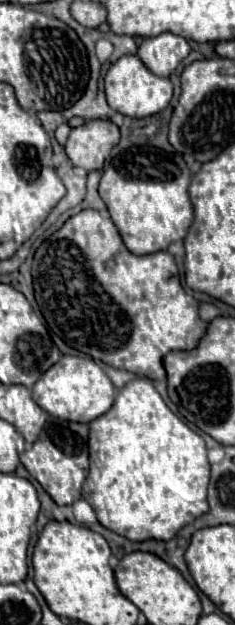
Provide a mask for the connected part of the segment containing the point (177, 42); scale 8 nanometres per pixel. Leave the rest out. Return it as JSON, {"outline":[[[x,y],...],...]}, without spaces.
{"outline":[[[160,33],[158,37],[144,39],[136,55],[154,75],[168,77],[188,53],[190,45],[184,37],[174,33]]]}

